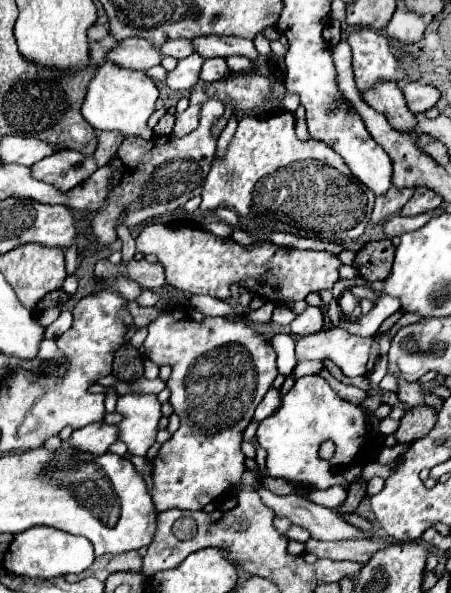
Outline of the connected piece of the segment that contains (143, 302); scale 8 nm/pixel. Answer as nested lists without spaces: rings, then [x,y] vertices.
[[[143,290],[143,292],[139,294],[139,298],[137,298],[137,304],[139,304],[139,306],[155,306],[155,304],[159,302],[159,298],[161,298],[159,292]]]

